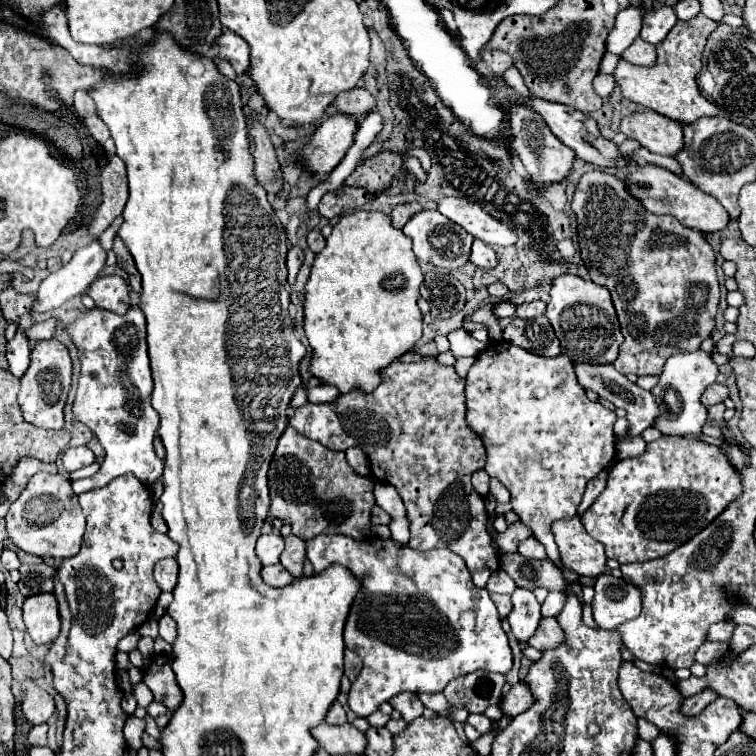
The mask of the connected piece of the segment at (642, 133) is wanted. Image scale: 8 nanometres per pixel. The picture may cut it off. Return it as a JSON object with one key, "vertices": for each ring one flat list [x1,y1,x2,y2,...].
{"vertices":[[654,110,624,116,620,132,628,136,628,128,632,128,632,138,654,154,674,156,682,148,682,124,668,120]]}

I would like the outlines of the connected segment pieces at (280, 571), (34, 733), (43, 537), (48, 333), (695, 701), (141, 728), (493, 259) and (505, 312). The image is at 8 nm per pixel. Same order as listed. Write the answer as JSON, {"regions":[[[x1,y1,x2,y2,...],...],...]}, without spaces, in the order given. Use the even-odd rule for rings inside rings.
{"regions":[[[280,564,262,566,260,574,262,574,262,580,264,580,268,586,274,586,274,588,288,586,288,584,294,580,294,578,290,576,290,572,286,572,286,568,282,568]],[[48,724,34,726,34,728,28,732,30,744,32,744,32,746,46,746,46,732,48,732]],[[38,472,6,514,8,538,24,552,42,558,70,558,80,552,86,520,70,480,62,474]],[[50,318,44,322,34,324,32,328,28,328,28,330,24,330,24,334,26,334,28,340,32,340,32,342,50,340,53,338,57,326,58,320]],[[704,690,704,692,700,692,698,696,690,696,690,698,686,698,684,702,682,702,682,712,684,712,684,716,698,716,710,702,714,702,718,698,718,694,716,692,712,692,712,690]],[[134,715,126,719,123,732,127,744,132,750,138,750,140,746,144,746,142,743,142,735,145,733,145,728,146,722,144,719,136,718]],[[474,240,470,262,484,268,484,270,490,270,490,268,494,268,498,264,498,254,494,252,494,248,484,244,482,240]],[[500,300,500,302,494,304,492,312,494,312,496,318,512,318,514,312,516,312,516,308,518,308,518,306,516,306,514,302,510,302,510,300]]]}

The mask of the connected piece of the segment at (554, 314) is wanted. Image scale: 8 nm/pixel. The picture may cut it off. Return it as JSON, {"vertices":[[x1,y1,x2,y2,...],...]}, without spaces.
{"vertices":[[562,274,552,280,550,302,546,308,546,318,550,320,554,334,562,344,562,352,576,364,612,364,618,358,620,344,624,336,620,332,620,322,610,300,610,292,580,276]]}

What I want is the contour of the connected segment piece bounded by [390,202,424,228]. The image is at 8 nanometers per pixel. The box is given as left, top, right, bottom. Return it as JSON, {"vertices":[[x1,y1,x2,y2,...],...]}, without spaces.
{"vertices":[[406,202,406,204,398,204,394,210,392,210,392,224,394,224,394,228,402,228,416,212,420,212,420,210,424,210,424,206,422,204,418,204,418,202]]}

